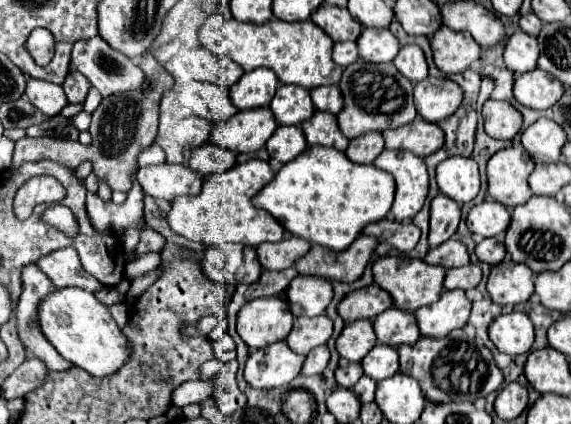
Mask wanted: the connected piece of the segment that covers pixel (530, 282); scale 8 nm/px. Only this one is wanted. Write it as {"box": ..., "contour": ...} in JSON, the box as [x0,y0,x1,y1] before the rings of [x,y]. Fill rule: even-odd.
{"box":[486,258,534,306],"contour":[[[506,258],[492,268],[486,288],[496,304],[514,306],[530,300],[534,294],[534,272],[530,272],[526,264],[516,264]]]}

